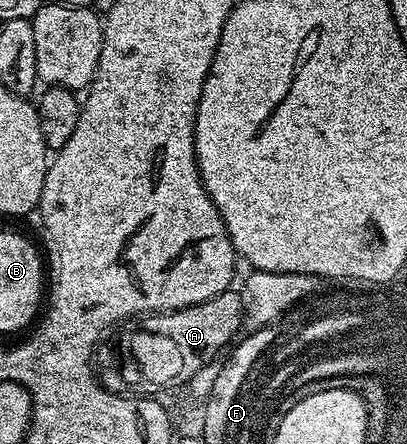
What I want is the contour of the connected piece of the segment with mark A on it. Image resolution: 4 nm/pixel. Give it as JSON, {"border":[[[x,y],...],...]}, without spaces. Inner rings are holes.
{"border":[[[233,289],[224,291],[214,299],[181,311],[157,313],[157,331],[165,331],[165,335],[169,335],[169,351],[173,351],[173,359],[181,355],[181,379],[187,384],[195,380],[205,363],[211,362],[225,346],[228,348],[238,338],[237,330],[243,327],[243,299],[235,292]]]}

